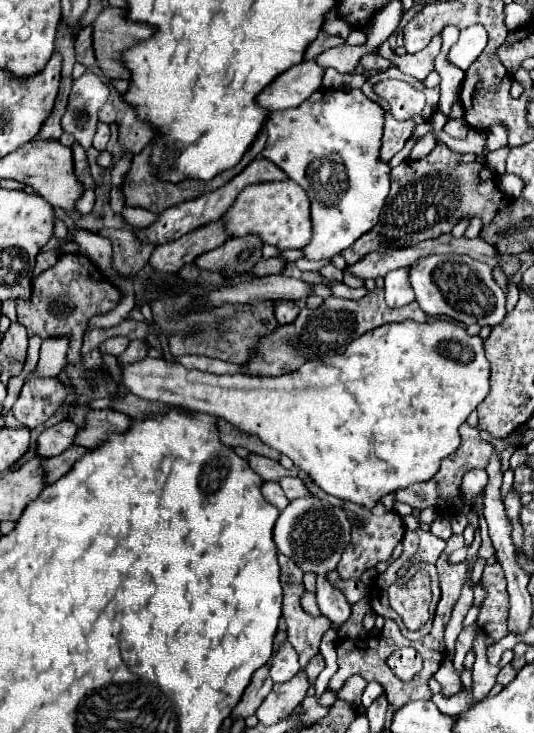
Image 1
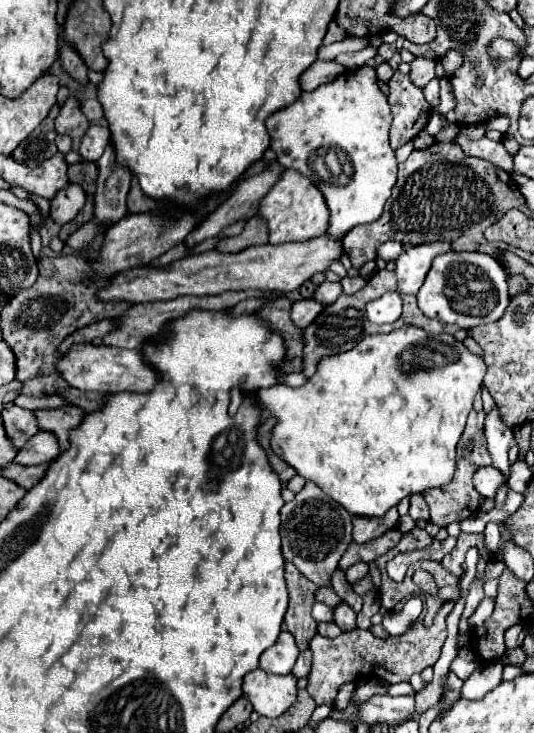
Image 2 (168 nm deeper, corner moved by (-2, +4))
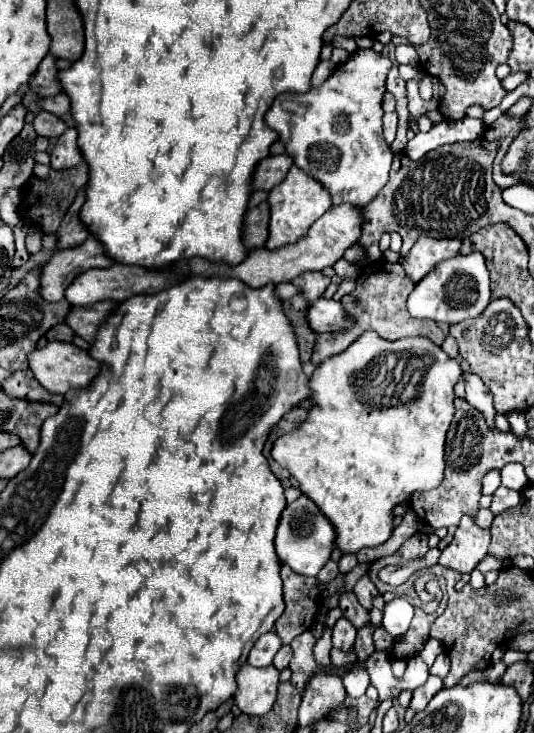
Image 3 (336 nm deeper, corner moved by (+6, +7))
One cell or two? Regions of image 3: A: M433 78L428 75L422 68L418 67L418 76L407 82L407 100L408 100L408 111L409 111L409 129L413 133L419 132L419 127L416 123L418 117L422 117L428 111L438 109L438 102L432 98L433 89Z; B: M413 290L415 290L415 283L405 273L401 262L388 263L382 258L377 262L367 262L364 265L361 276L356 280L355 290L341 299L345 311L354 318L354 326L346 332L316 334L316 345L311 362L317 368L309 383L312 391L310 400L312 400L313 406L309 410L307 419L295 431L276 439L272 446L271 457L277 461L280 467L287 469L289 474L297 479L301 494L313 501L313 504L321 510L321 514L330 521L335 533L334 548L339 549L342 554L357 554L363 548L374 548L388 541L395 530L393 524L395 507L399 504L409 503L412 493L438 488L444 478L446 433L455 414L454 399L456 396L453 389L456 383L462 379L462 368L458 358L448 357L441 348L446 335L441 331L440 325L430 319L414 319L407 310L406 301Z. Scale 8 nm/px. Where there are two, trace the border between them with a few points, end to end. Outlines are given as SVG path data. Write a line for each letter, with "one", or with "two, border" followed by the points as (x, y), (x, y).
A: two, border (427, 75), (417, 83), (418, 94), (424, 100), (432, 98)
B: two, border (440, 346), (426, 336), (387, 340), (368, 329), (342, 352), (323, 360), (318, 366)

